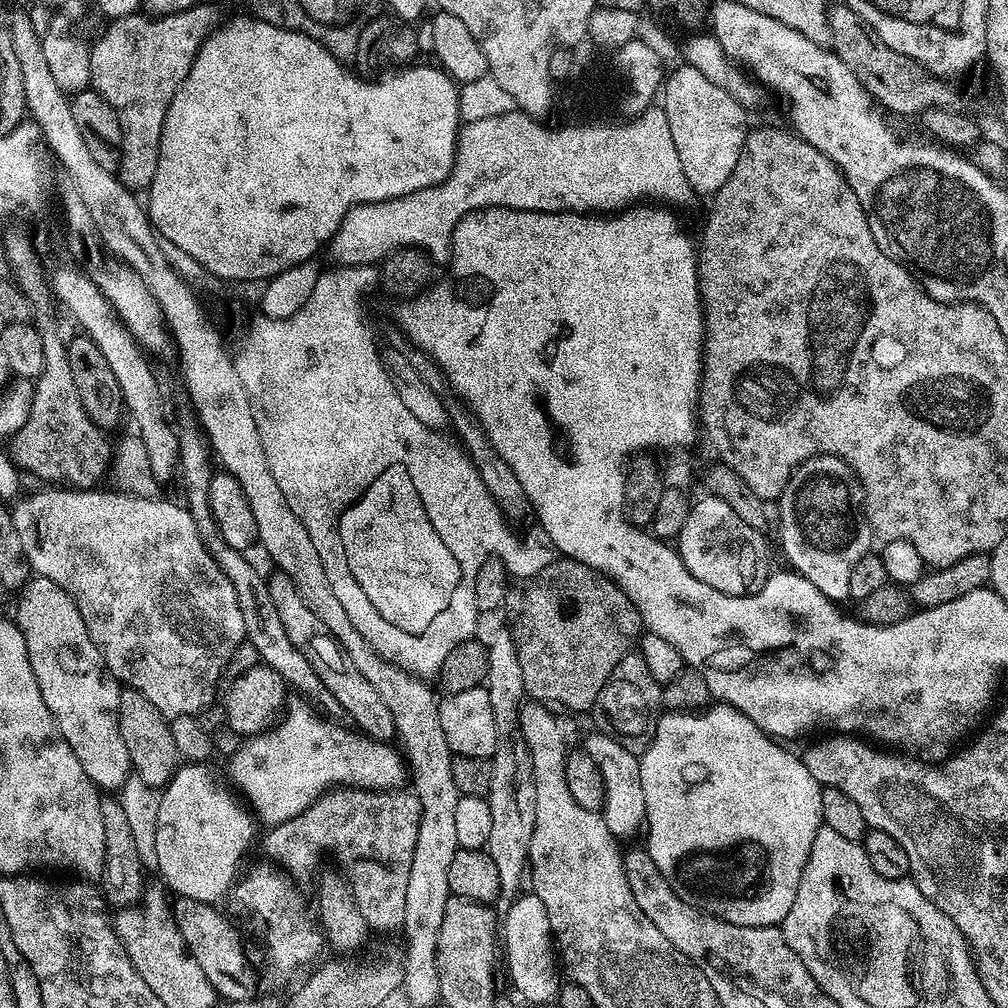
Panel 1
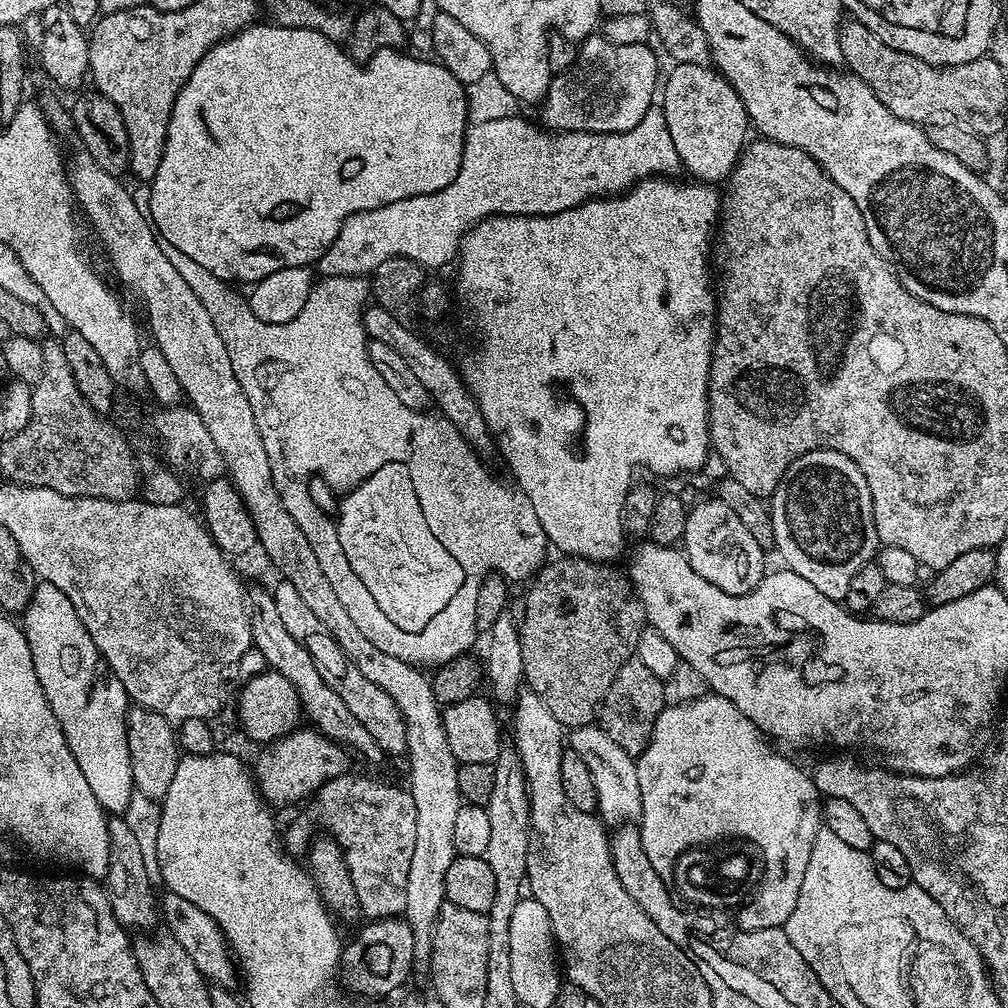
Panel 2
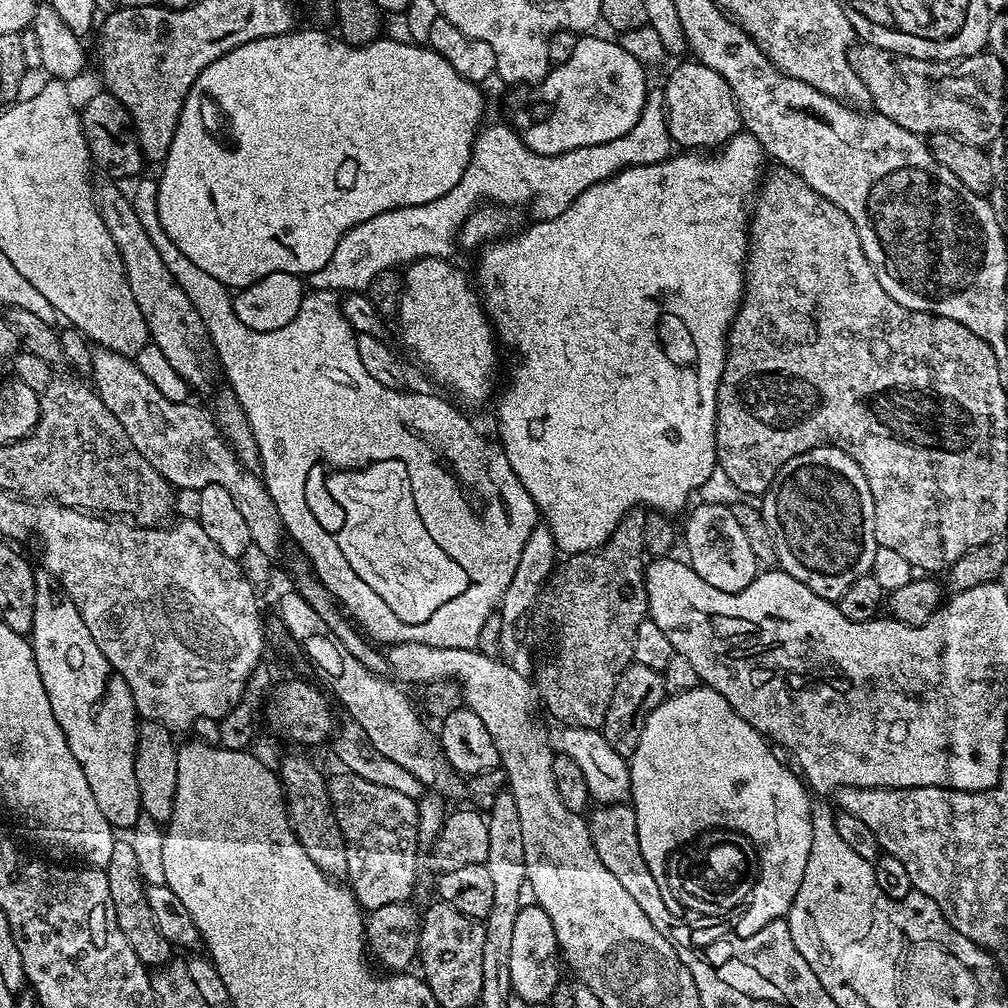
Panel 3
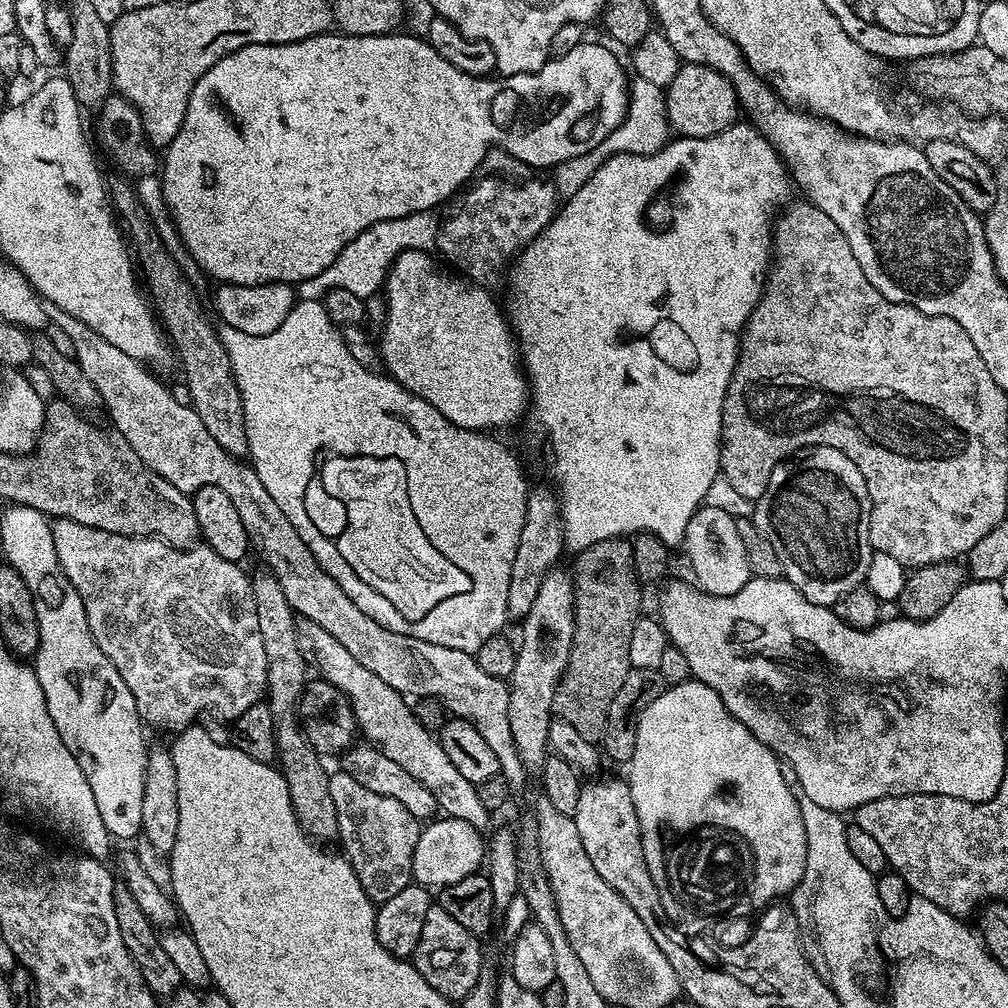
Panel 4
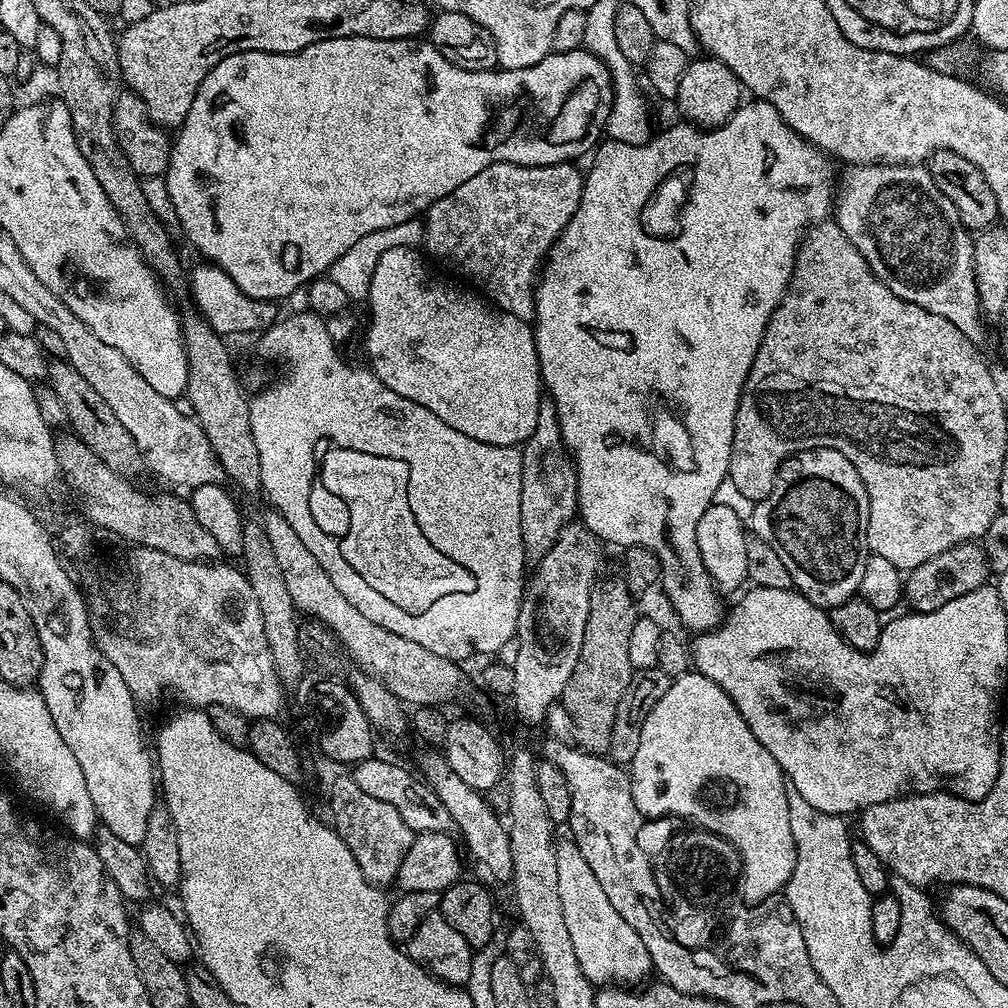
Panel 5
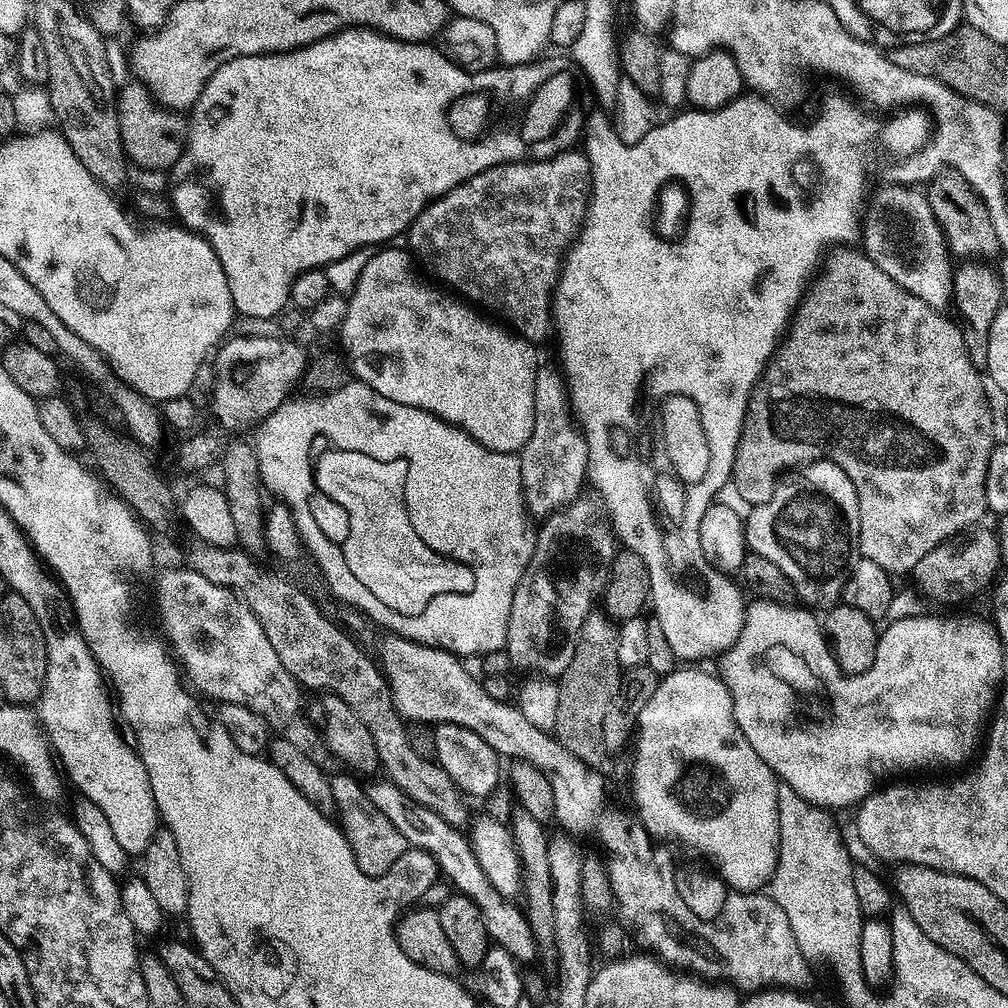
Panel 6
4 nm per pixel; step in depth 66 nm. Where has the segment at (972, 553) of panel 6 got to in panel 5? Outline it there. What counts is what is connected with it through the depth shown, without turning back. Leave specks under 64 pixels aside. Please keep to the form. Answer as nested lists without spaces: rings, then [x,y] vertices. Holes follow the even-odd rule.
[[[979,543],[955,544],[942,550],[942,554],[934,554],[930,562],[922,562],[922,566],[911,569],[903,581],[902,596],[906,604],[908,600],[909,609],[932,613],[946,606],[946,602],[954,602],[954,598],[962,598],[962,594],[978,590],[989,579],[988,576],[988,556]]]

